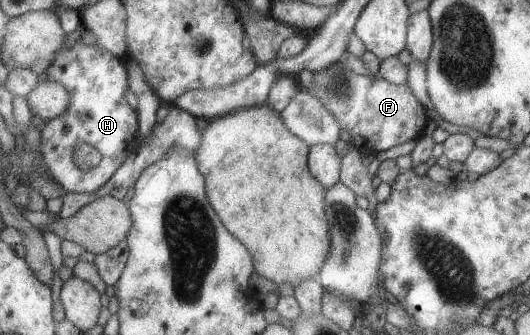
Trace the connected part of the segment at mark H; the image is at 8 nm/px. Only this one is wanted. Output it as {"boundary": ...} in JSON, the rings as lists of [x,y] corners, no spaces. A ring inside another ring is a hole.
{"boundary":[[[65,38],[55,49],[54,57],[42,77],[63,85],[67,91],[67,109],[57,117],[44,121],[39,131],[39,153],[53,180],[65,192],[93,193],[111,177],[125,157],[135,151],[138,136],[136,111],[125,101],[128,79],[123,60],[101,49],[99,45],[84,44],[76,39],[71,47],[65,47]],[[88,143],[97,148],[101,161],[93,169],[81,171],[74,163],[73,148]]]}

